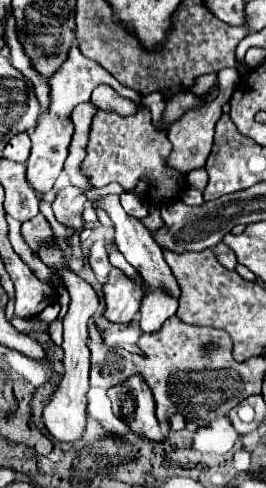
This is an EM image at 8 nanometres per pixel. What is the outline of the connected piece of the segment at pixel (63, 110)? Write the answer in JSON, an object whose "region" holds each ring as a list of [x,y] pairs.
{"region":[[[77,44],[71,46],[69,58],[63,64],[63,68],[49,80],[49,98],[51,104],[45,112],[39,114],[37,126],[31,130],[31,156],[27,160],[27,182],[29,186],[37,192],[37,194],[45,194],[53,188],[57,176],[63,170],[65,158],[67,158],[67,148],[73,136],[73,124],[71,124],[71,112],[79,102],[87,102],[91,98],[91,92],[99,86],[99,84],[109,84],[119,96],[127,96],[131,100],[139,102],[139,94],[135,94],[133,90],[129,90],[127,86],[119,84],[103,66],[99,66],[97,62],[91,62],[89,58],[85,58]]]}

